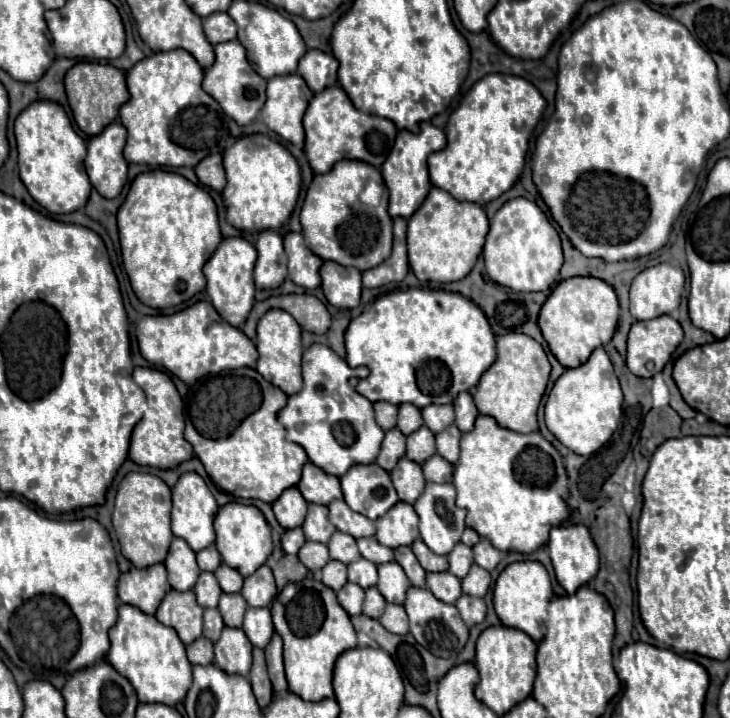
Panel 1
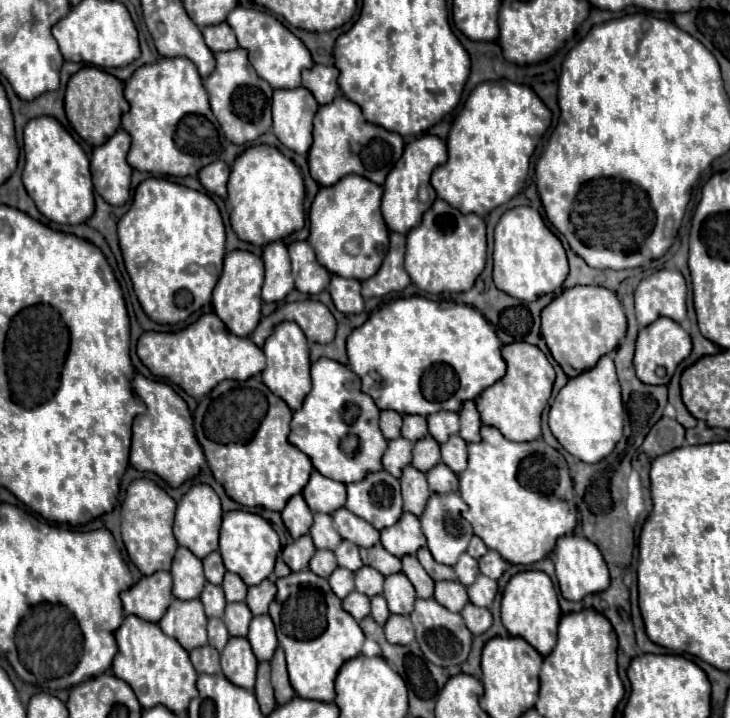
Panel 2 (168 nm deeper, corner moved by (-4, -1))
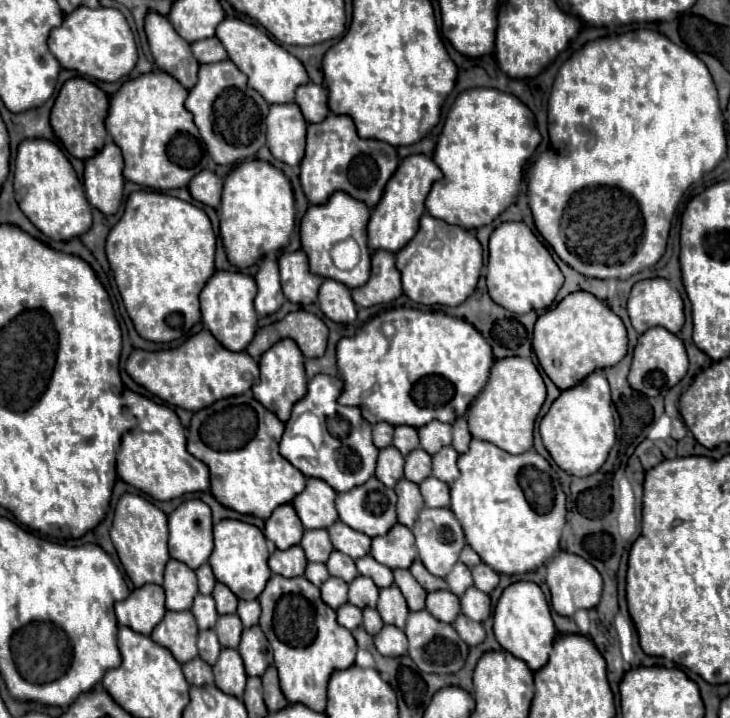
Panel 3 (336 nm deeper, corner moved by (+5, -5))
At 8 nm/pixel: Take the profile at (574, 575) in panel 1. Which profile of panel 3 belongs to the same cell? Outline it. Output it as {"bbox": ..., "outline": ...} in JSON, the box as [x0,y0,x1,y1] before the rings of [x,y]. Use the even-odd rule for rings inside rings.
{"bbox":[547,550,603,616],"outline":[[[561,550],[559,554],[555,554],[555,558],[551,558],[551,562],[547,562],[547,586],[551,592],[553,610],[561,616],[573,616],[575,610],[579,608],[589,610],[599,604],[601,590],[603,590],[603,578],[591,562],[587,562],[585,558],[577,554]]]}

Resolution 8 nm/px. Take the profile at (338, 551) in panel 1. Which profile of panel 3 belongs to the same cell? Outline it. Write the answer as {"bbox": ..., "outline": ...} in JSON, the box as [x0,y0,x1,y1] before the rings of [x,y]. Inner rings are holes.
{"bbox":[327,550,357,582],"outline":[[[337,550],[331,552],[331,558],[327,560],[327,568],[329,568],[331,576],[343,578],[345,582],[351,582],[357,576],[357,568],[355,568],[353,558],[349,558],[347,554],[337,552]]]}

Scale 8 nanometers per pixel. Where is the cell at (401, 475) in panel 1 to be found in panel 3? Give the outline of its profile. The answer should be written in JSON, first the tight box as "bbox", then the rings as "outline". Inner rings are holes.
{"bbox":[395,478,423,528],"outline":[[[401,478],[395,486],[395,492],[399,496],[397,500],[397,520],[411,528],[419,510],[423,508],[423,496],[419,492],[419,486],[415,482],[407,482],[405,478]]]}

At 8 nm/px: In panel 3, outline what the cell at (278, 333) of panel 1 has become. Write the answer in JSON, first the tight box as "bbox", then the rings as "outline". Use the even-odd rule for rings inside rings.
{"bbox":[253,338,307,422],"outline":[[[281,338],[259,360],[261,378],[259,378],[259,384],[253,386],[253,396],[263,406],[267,406],[267,410],[271,410],[281,422],[287,422],[289,420],[293,404],[297,400],[301,400],[305,396],[305,392],[307,392],[307,376],[305,376],[303,360],[305,358],[303,358],[299,346],[295,346],[295,342],[291,342],[291,338]]]}

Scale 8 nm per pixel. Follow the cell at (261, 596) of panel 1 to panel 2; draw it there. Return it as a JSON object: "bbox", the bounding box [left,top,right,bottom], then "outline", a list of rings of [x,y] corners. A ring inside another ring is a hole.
{"bbox":[246,580,276,616],"outline":[[[264,580],[262,584],[258,584],[258,586],[250,586],[250,588],[248,588],[246,604],[248,604],[248,608],[252,610],[254,616],[268,614],[268,606],[270,606],[274,594],[276,594],[276,586],[274,586],[274,582],[272,582],[272,580]]]}

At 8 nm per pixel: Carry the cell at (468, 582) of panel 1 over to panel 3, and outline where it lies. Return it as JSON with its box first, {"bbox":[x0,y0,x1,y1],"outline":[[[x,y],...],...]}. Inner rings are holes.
{"bbox":[461,586,489,622],"outline":[[[475,586],[467,588],[461,596],[461,612],[477,622],[483,622],[489,616],[489,604],[489,596],[481,590],[475,590]]]}

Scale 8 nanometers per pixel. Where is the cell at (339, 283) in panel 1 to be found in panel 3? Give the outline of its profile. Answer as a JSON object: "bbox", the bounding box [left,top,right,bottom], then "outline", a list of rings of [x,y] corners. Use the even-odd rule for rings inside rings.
{"bbox":[319,280,357,322],"outline":[[[325,280],[319,288],[319,306],[327,318],[333,322],[353,322],[357,316],[355,302],[351,300],[351,290],[335,280]]]}

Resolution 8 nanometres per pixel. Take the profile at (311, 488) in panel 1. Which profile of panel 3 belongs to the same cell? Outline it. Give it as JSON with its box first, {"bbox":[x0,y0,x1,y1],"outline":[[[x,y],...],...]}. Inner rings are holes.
{"bbox":[293,478,337,530],"outline":[[[307,478],[305,490],[293,500],[293,508],[307,530],[327,528],[337,520],[335,496],[337,492],[327,482],[319,478]]]}

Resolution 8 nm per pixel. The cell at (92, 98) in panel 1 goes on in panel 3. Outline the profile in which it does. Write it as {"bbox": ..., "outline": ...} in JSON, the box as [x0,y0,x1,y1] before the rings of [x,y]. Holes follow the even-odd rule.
{"bbox":[51,76,109,160],"outline":[[[75,76],[63,84],[63,88],[59,90],[59,94],[55,98],[55,104],[51,110],[51,126],[57,134],[57,138],[63,142],[63,146],[75,158],[85,160],[85,158],[95,156],[105,144],[107,110],[109,110],[109,96],[99,86],[89,82],[87,78]]]}

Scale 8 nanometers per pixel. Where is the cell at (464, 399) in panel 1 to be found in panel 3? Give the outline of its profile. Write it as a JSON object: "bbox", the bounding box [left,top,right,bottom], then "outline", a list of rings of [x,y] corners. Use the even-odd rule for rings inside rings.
{"bbox":[453,418,471,454],"outline":[[[457,418],[453,422],[453,448],[463,454],[469,450],[469,442],[471,442],[471,434],[467,430],[467,420],[465,418]]]}

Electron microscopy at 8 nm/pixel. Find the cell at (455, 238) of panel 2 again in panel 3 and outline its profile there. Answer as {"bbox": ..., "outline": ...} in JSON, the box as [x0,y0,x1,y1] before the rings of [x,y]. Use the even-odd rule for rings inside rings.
{"bbox":[395,212,483,306],"outline":[[[427,212],[421,218],[421,228],[415,238],[407,246],[403,246],[395,256],[397,270],[401,272],[403,292],[419,304],[459,306],[475,290],[483,266],[483,248],[469,230],[447,224]],[[433,240],[441,240],[443,246],[433,248]]]}

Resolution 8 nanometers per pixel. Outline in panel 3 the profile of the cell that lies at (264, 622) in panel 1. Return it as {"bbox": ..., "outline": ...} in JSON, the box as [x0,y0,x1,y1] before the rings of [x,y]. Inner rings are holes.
{"bbox":[237,626,273,676],"outline":[[[259,626],[243,630],[243,638],[237,650],[245,662],[245,672],[249,676],[261,676],[265,668],[273,664],[273,650]]]}

